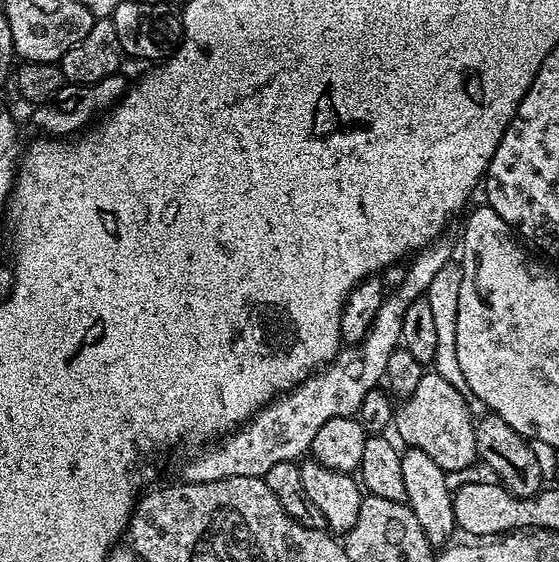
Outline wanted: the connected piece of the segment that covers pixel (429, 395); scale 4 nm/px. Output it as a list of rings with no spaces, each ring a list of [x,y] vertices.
[[[434,370],[424,371],[417,390],[406,397],[395,410],[393,432],[396,432],[407,448],[425,450],[437,466],[445,473],[470,468],[476,463],[475,450],[475,425],[469,406],[468,397],[457,390],[450,382],[445,382],[438,372]]]

